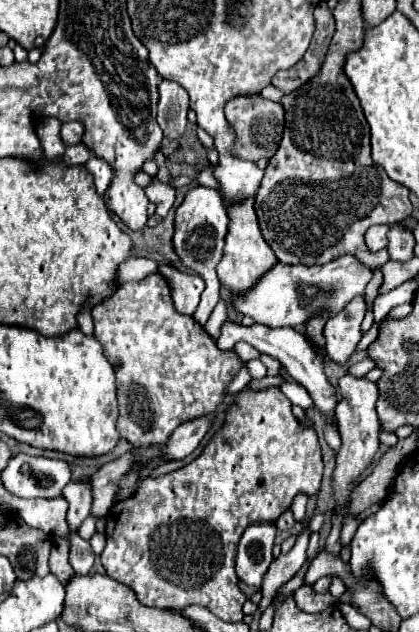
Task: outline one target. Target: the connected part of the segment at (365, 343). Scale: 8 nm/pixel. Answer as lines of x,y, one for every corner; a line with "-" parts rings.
382,321
373,323
372,327
362,336
356,347
356,351
366,350
369,345
376,340
381,322

